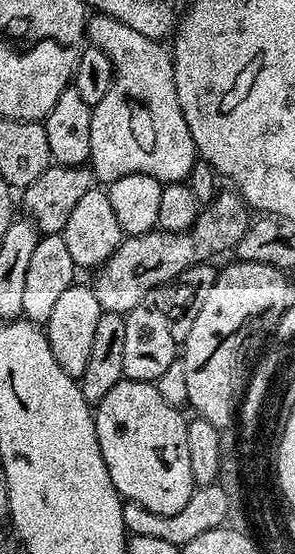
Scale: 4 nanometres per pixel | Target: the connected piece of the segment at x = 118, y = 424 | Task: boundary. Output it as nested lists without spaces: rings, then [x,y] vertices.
[[[127,380],[114,384],[114,388],[110,388],[104,399],[95,403],[94,413],[102,460],[106,460],[110,480],[114,480],[114,488],[121,499],[142,504],[142,508],[150,508],[150,512],[162,516],[174,516],[174,512],[182,512],[196,486],[190,472],[190,444],[186,444],[188,422],[180,415],[183,413],[177,407],[166,404],[153,383]]]

